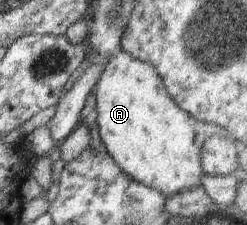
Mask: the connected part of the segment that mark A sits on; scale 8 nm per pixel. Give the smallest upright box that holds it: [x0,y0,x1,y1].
[92,50,228,198]

